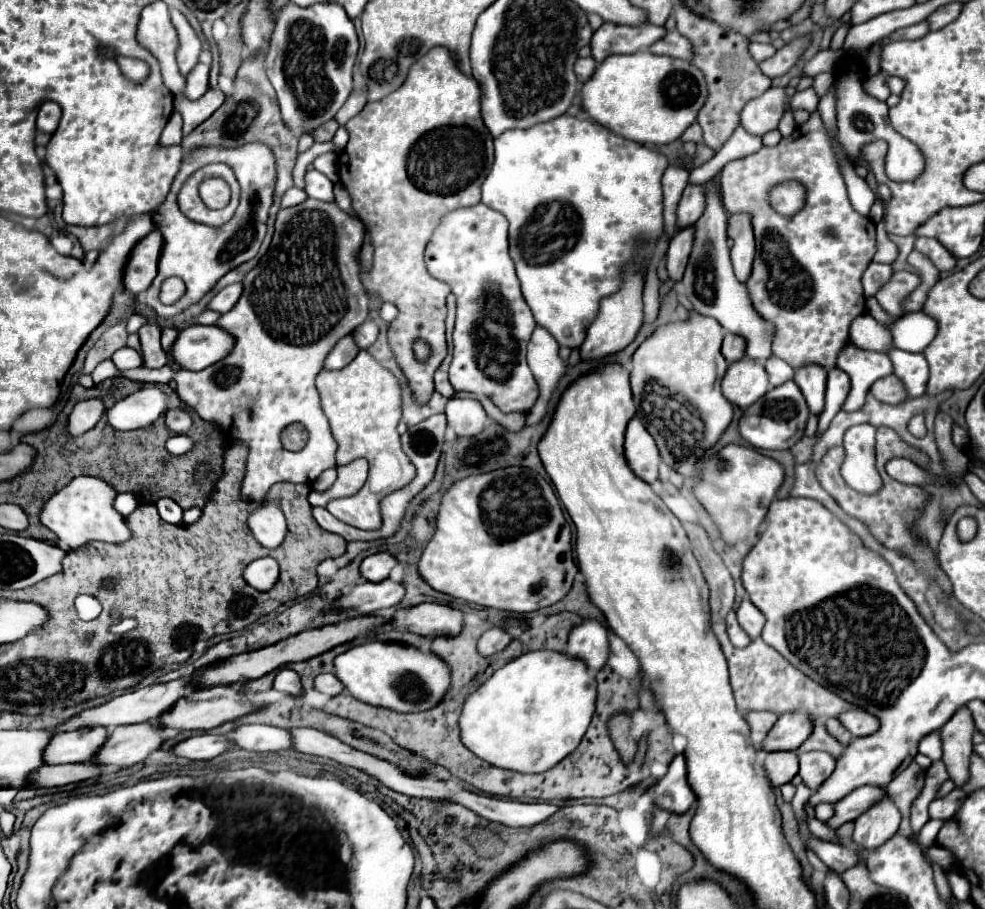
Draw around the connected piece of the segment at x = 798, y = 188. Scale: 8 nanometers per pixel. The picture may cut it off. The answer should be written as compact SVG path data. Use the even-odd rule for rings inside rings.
M783 182L769 190L769 204L773 206L773 210L777 210L777 214L783 216L797 214L797 210L805 206L805 198L807 188L801 182Z

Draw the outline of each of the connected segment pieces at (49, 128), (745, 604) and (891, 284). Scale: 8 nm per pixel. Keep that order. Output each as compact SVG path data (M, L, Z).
M45 102L39 108L39 116L37 116L37 128L41 132L49 132L53 134L59 126L59 118L61 118L61 108L55 102Z
M743 600L737 608L737 620L741 624L741 628L751 636L757 638L765 626L765 616L761 614L761 610L751 602L751 600Z
M893 272L891 280L881 286L881 290L875 294L877 302L893 316L901 316L903 308L901 302L917 288L919 276L913 272Z

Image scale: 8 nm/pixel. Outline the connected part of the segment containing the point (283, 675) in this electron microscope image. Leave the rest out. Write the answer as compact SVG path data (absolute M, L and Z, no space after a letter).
M281 668L281 670L277 670L275 680L273 680L273 688L297 696L297 694L301 692L301 682L299 682L297 672L291 670L291 668Z

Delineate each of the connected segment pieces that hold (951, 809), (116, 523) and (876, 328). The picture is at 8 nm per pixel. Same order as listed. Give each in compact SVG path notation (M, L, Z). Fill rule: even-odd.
M955 788L951 790L947 796L943 798L935 798L931 804L929 804L929 818L939 818L939 820L947 820L951 818L957 808L961 806L961 802L965 800L965 792L961 788Z
M79 476L47 500L41 512L41 522L57 534L59 546L65 552L75 550L91 541L117 544L129 538L129 528L125 524L125 518L113 506L115 498L117 490L113 486L107 486L107 482L103 482L101 478Z
M865 312L851 322L851 342L863 350L887 352L891 348L891 334Z

